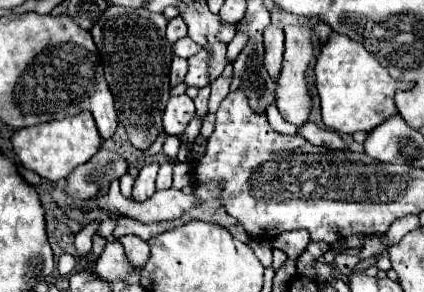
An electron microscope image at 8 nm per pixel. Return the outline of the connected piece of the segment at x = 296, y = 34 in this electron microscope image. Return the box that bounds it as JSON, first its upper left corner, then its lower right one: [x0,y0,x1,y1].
[276,19,318,127]

